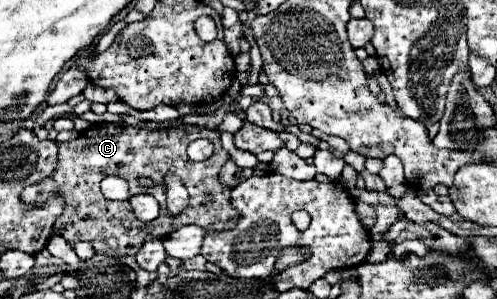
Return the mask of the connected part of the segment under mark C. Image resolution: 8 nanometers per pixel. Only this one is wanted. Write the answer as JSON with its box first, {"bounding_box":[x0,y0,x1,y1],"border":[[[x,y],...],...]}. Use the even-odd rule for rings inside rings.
{"bounding_box":[20,123,238,257],"border":[[[100,123],[92,125],[86,131],[80,133],[78,139],[60,143],[58,153],[58,167],[54,169],[48,179],[34,183],[26,187],[20,193],[20,199],[28,205],[44,205],[48,197],[60,195],[64,199],[64,213],[60,219],[56,219],[54,233],[60,233],[70,245],[78,241],[88,241],[96,253],[102,253],[106,257],[126,257],[136,255],[140,245],[146,241],[146,237],[160,237],[166,239],[170,233],[178,231],[184,225],[198,225],[206,231],[224,231],[232,229],[238,223],[238,211],[230,203],[230,189],[226,189],[218,181],[218,173],[222,165],[230,159],[228,151],[220,143],[220,133],[210,131],[206,127],[186,125],[180,129],[140,129],[126,123]],[[200,139],[212,139],[214,153],[210,159],[196,163],[186,155],[186,147]],[[168,173],[178,175],[188,193],[190,193],[190,205],[184,209],[184,213],[178,213],[178,217],[170,217],[166,209],[166,191],[162,189],[162,181]],[[108,175],[118,175],[128,181],[130,195],[148,193],[160,203],[160,215],[158,219],[150,223],[142,223],[134,217],[130,211],[128,201],[108,201],[100,191],[100,181]],[[146,177],[152,179],[152,187],[142,187],[138,181]]]}

